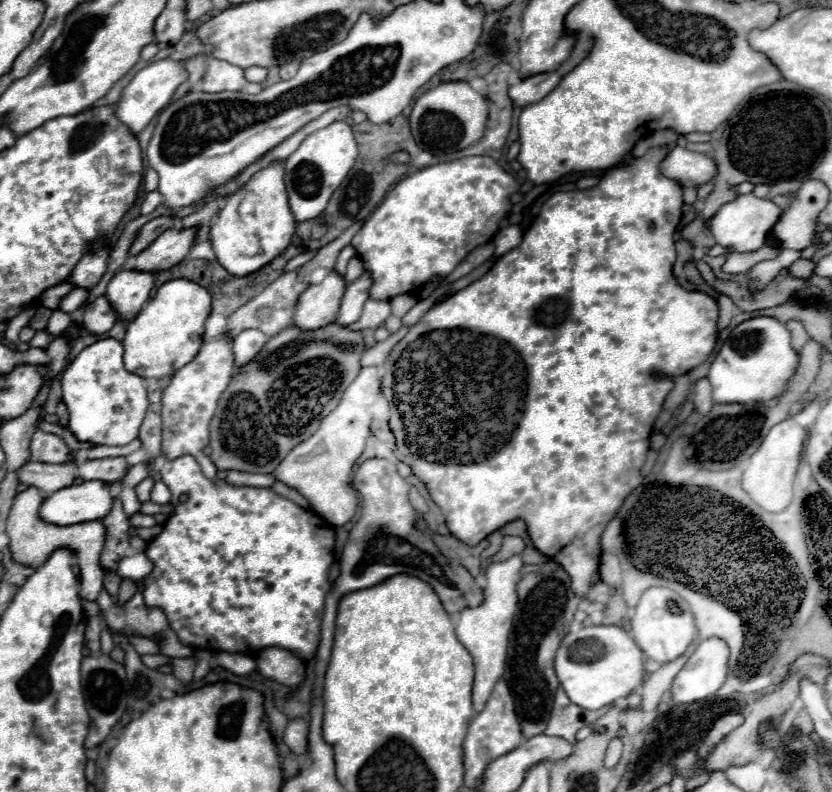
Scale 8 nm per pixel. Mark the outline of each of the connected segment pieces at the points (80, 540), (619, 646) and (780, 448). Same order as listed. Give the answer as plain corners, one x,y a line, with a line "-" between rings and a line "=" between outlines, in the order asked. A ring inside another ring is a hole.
26,489
22,493
16,495
14,505
10,509
8,515
8,535
10,535
10,551
14,555
16,561
30,565
30,567
38,567
42,565
48,555
58,549
58,547
70,547
76,553
76,561
80,567
80,575
82,575
82,583
80,583
80,597
84,599
96,599
100,589
102,589
102,579
104,579
104,571
100,567
100,551
104,547
104,537
106,537
106,529
102,525
102,521
88,521
88,523
80,523
80,525
68,525
68,527
58,527
58,525
48,525
44,521
40,521
38,509
40,509
40,501
44,501
44,497
34,489
=
590,625
570,631
554,657
556,677
568,699
582,709
600,709
636,691
646,677
646,661
632,637
616,625
=
784,419
770,429
766,439
758,447
758,451
748,459
742,487
750,495
750,499
758,503
762,509
776,513
790,505
792,481
800,465
800,453
804,447
804,439
806,439
806,429
798,425
794,419

